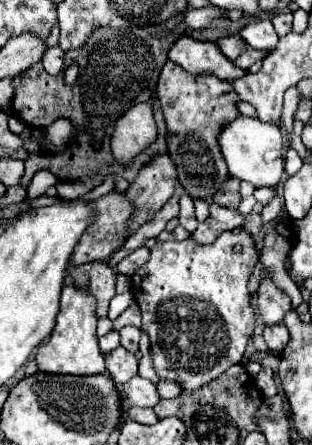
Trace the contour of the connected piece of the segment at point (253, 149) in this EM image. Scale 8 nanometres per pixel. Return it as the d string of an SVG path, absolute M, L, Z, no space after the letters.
M239 115L235 121L223 127L219 135L219 145L227 161L231 177L253 183L255 187L269 187L277 191L277 183L283 175L283 135L273 123L263 123L255 117Z

